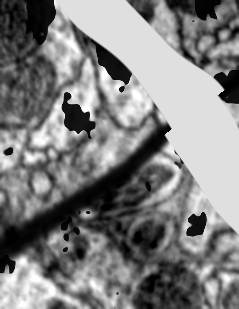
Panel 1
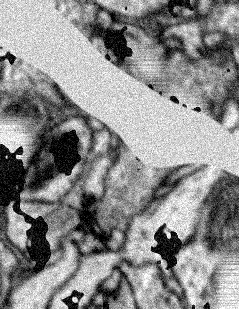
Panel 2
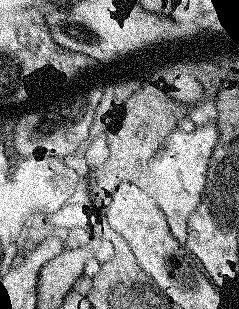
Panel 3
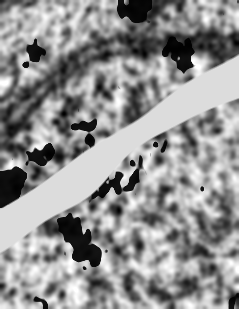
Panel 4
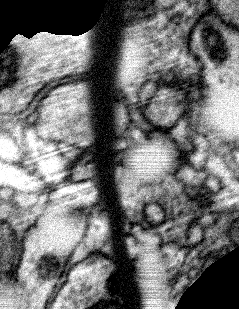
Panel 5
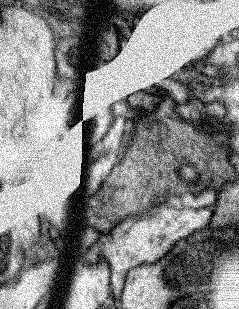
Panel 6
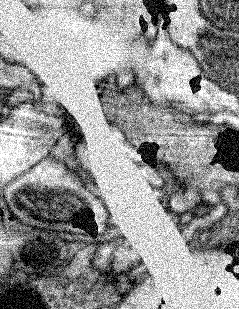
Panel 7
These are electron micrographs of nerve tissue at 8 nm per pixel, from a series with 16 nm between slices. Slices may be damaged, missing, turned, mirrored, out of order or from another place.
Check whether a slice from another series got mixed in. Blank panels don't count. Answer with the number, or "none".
4

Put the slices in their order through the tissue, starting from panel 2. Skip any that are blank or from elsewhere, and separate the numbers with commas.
2, 7, 6, 5, 1, 3

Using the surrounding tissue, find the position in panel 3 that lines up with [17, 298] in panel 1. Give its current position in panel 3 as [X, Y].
[125, 33]

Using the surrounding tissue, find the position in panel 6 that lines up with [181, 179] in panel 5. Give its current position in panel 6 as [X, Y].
[181, 119]

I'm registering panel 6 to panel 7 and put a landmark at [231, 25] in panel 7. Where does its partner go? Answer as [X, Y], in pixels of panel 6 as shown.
[208, 297]

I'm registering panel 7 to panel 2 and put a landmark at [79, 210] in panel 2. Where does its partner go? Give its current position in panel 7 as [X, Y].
[64, 133]

